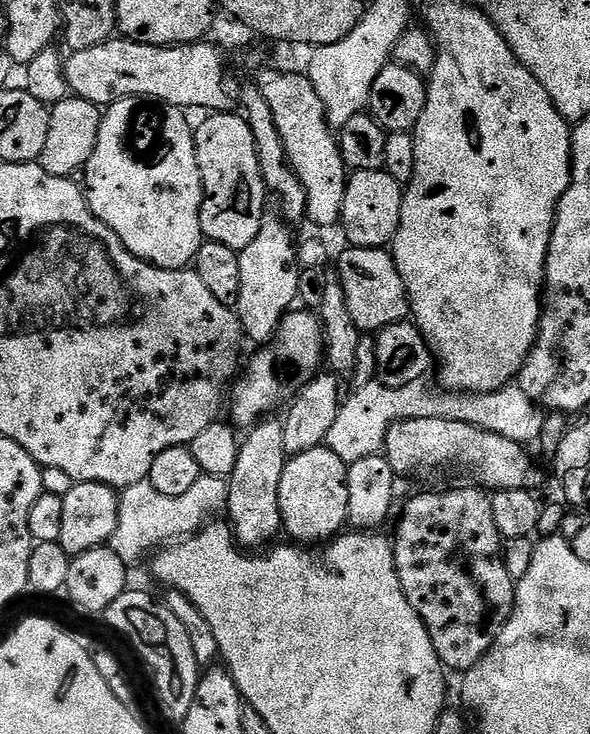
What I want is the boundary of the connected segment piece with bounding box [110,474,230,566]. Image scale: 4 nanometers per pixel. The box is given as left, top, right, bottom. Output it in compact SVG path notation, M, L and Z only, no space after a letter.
M201 474L194 487L181 496L158 494L149 480L138 482L119 493L118 526L114 530L110 547L122 562L135 566L144 555L155 553L173 542L196 535L205 524L228 507L229 481L223 476Z

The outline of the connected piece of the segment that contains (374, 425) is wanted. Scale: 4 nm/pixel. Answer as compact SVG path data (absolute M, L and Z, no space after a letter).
M428 378L397 388L386 386L379 379L371 379L349 400L347 397L341 403L338 418L334 418L334 426L330 426L326 447L334 450L334 454L338 454L346 465L381 455L390 426L414 418L442 416L454 422L475 424L482 430L502 434L502 438L510 438L510 442L525 446L535 445L542 434L545 409L534 403L515 383L506 385L498 392L449 392L441 390L435 383L432 385Z

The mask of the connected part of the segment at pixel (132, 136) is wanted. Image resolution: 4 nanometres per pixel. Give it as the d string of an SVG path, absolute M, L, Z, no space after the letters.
M142 96L122 98L107 105L100 117L98 146L90 154L88 167L83 169L90 210L139 260L156 268L188 268L195 261L200 245L205 243L200 225L204 187L196 157L196 138L193 125L183 111L161 100Z

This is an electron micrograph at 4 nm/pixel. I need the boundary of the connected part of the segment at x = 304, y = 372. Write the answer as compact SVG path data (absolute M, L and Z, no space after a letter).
M308 310L296 311L289 311L281 322L275 339L257 351L260 353L249 362L248 373L245 374L244 380L242 376L235 381L234 391L230 396L230 404L232 400L230 420L233 425L241 429L244 427L244 430L251 429L257 422L275 413L272 411L279 406L280 400L288 402L299 395L321 371L326 360L326 345L319 315Z

